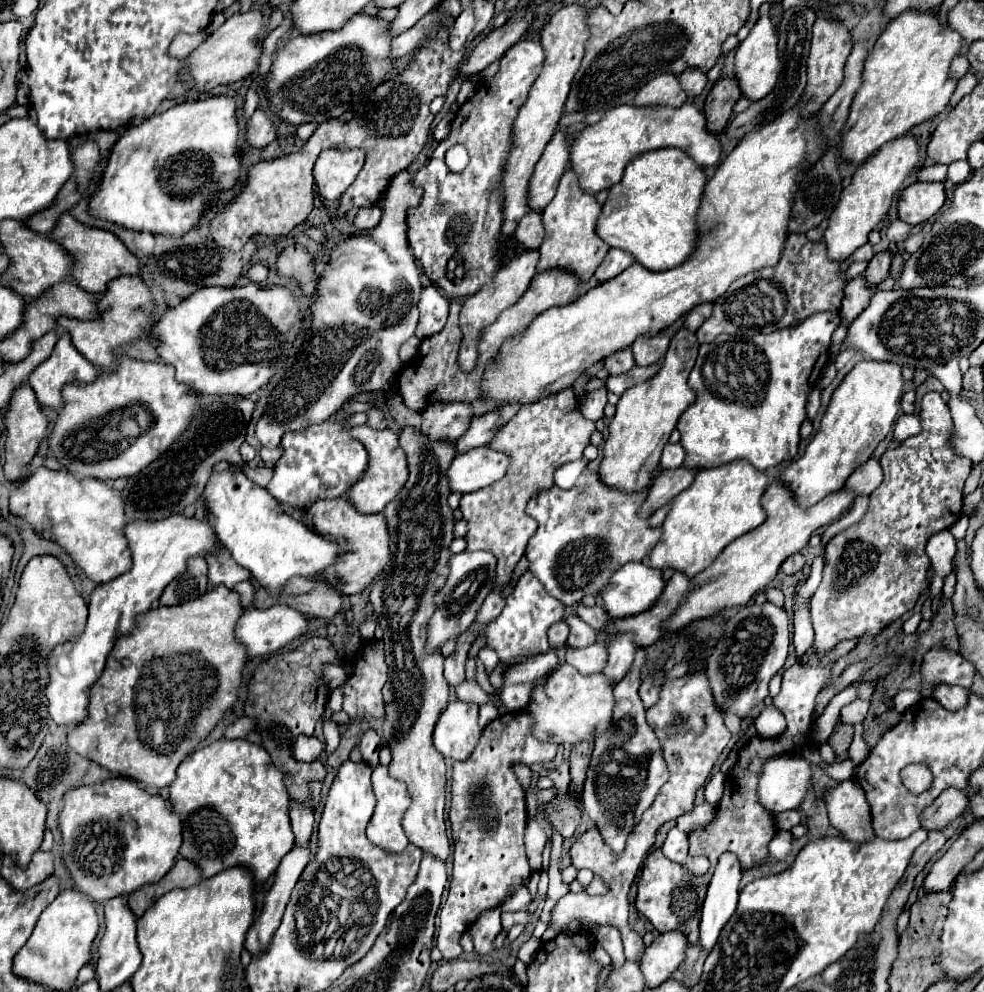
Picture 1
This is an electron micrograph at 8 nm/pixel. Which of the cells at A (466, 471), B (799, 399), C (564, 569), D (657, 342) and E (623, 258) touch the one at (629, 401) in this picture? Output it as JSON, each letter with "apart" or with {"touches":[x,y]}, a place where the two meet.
{"A":"apart","B":{"touches":[689,386]},"C":{"touches":[616,488]},"D":{"touches":[666,350]},"E":"apart"}

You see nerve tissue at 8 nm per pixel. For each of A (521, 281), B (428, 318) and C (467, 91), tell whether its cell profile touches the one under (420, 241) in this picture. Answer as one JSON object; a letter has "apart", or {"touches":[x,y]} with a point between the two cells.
{"A":{"touches":[484,284]},"B":{"touches":[439,289]},"C":{"touches":[470,98]}}

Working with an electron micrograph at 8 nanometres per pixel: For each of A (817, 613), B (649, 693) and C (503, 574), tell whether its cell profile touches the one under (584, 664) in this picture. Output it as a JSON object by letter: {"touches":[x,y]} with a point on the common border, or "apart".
{"A":"apart","B":"apart","C":"apart"}

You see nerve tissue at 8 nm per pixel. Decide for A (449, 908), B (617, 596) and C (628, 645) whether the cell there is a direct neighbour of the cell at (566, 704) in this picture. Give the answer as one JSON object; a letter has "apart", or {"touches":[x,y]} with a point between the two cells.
{"A":{"touches":[533,733]},"B":"apart","C":{"touches":[607,678]}}

